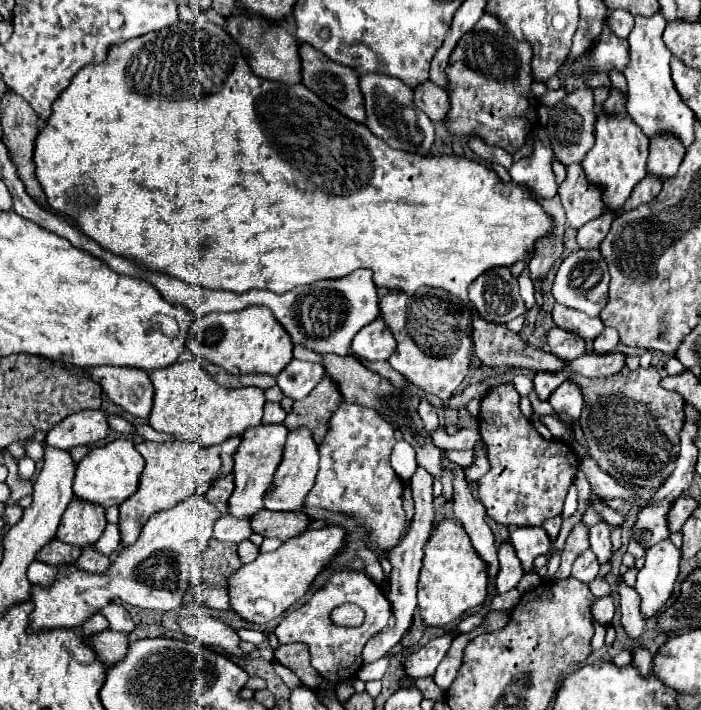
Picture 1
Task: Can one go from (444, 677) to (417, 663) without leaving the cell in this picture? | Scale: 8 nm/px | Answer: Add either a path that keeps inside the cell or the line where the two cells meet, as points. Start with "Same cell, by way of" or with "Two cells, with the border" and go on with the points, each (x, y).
Two cells, with the border (432, 679), (435, 676), (437, 667), (445, 658), (447, 651), (451, 648), (451, 643), (457, 638), (457, 635)

